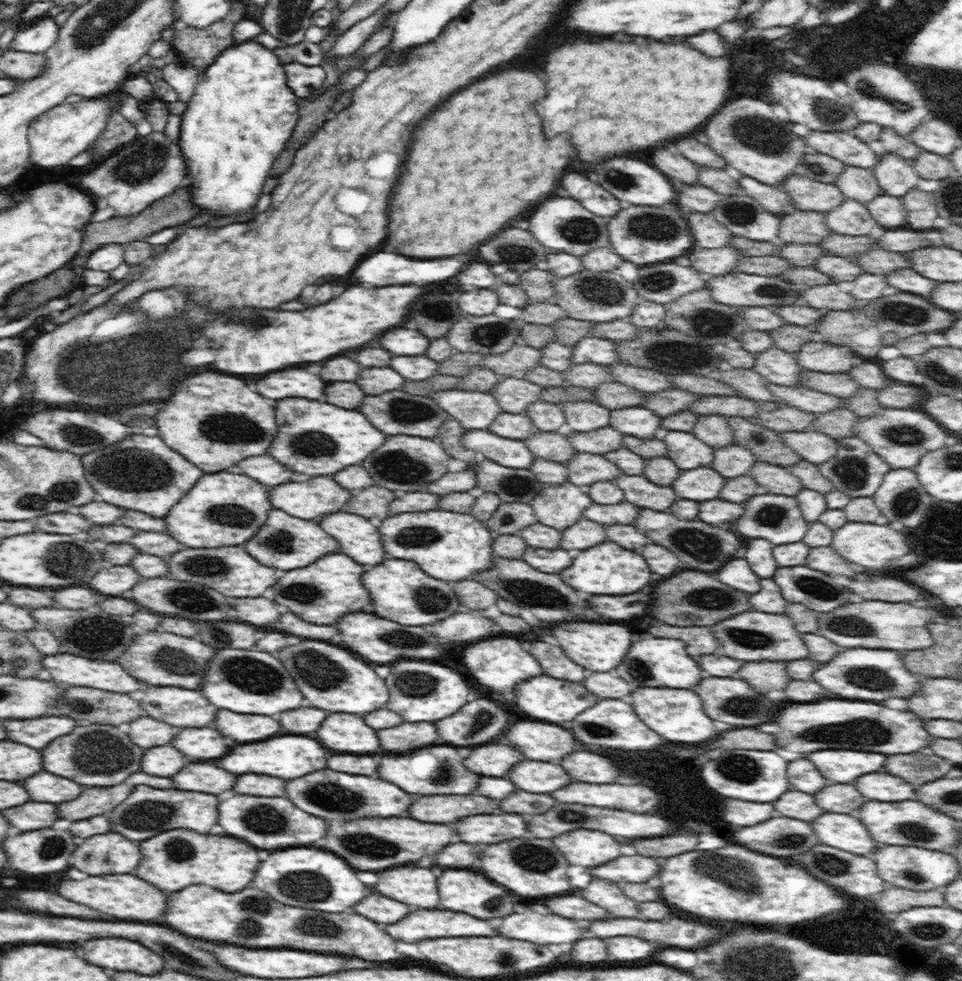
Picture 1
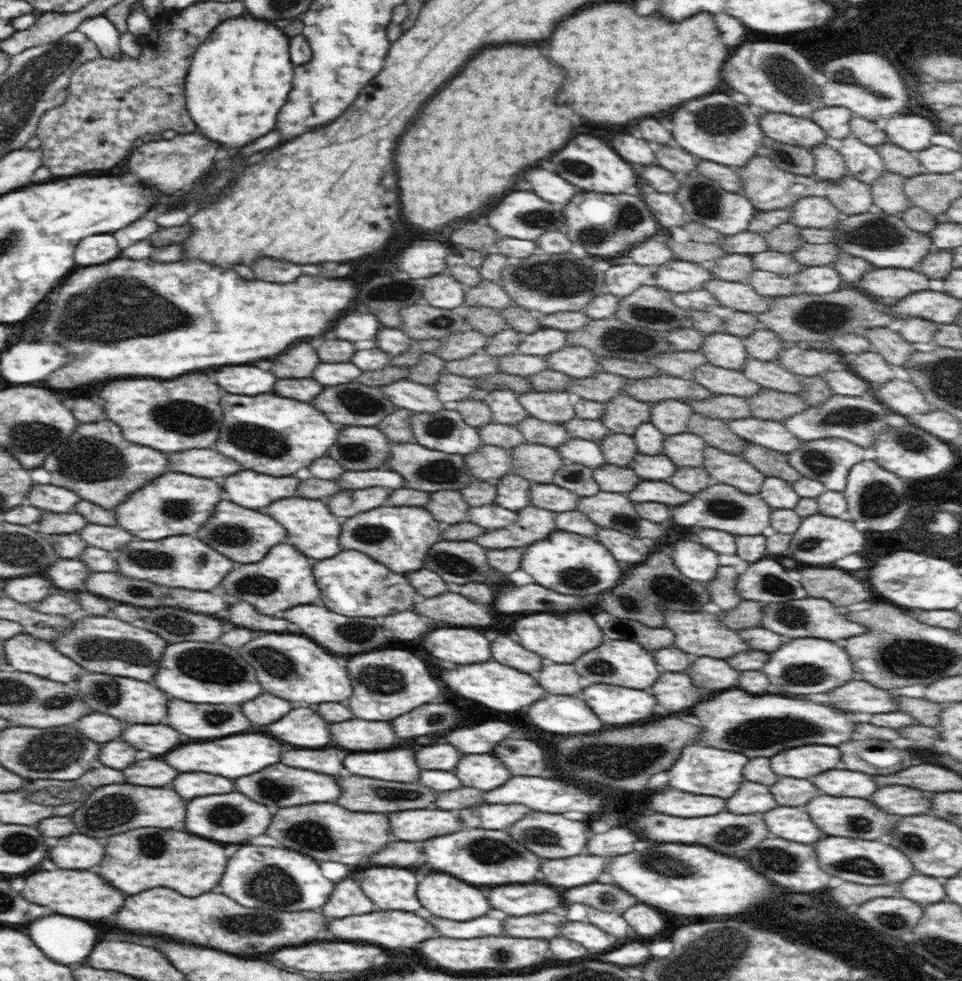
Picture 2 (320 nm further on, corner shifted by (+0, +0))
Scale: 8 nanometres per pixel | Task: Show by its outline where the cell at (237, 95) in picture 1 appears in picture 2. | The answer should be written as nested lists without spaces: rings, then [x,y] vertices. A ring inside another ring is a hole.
[[[234,18],[212,30],[212,38],[207,38],[196,50],[188,78],[185,78],[186,107],[200,133],[226,148],[240,148],[268,134],[276,124],[278,110],[292,90],[294,64],[288,58],[288,38],[281,28],[270,22],[258,18]]]

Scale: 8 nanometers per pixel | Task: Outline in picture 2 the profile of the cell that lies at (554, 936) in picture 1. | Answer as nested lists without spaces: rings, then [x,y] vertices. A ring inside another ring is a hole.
[[[432,916],[432,922],[436,922],[436,930],[440,930],[440,936],[446,936],[446,938],[482,938],[482,936],[502,934],[502,920],[490,918],[490,916],[474,918],[470,922],[450,922],[450,920]]]

